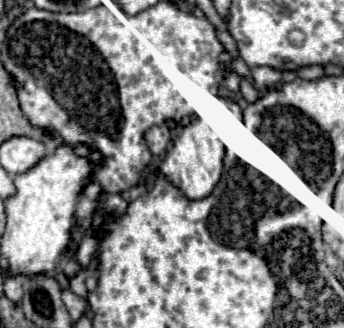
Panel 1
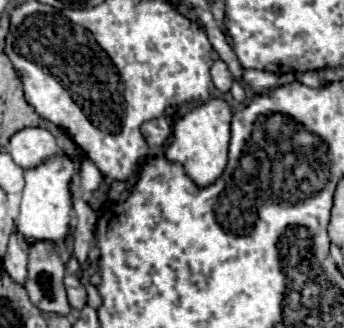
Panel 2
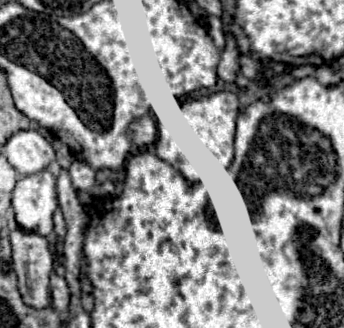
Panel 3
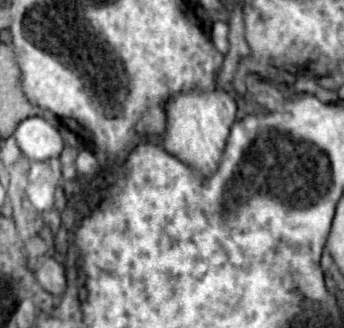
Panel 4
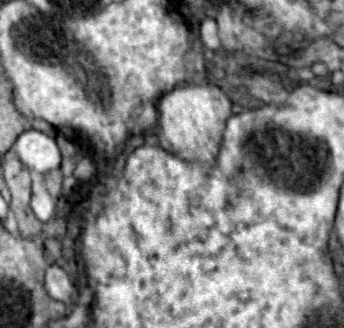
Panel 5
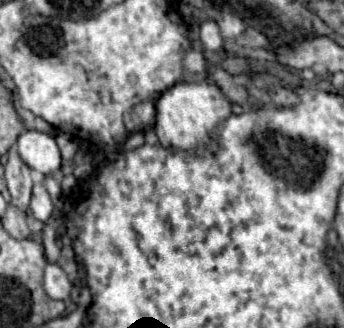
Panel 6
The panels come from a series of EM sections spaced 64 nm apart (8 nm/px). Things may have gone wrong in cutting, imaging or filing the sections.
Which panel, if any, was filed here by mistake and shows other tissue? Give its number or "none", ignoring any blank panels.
none

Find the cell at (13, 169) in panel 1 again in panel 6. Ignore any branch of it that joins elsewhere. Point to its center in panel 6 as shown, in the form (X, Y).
(39, 150)

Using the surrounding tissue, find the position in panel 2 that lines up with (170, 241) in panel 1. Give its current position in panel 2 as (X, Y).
(176, 236)

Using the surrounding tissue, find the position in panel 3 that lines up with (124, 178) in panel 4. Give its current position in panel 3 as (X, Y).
(120, 184)

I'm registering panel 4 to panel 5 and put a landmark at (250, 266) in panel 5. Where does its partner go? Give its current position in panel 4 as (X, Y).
(241, 273)

